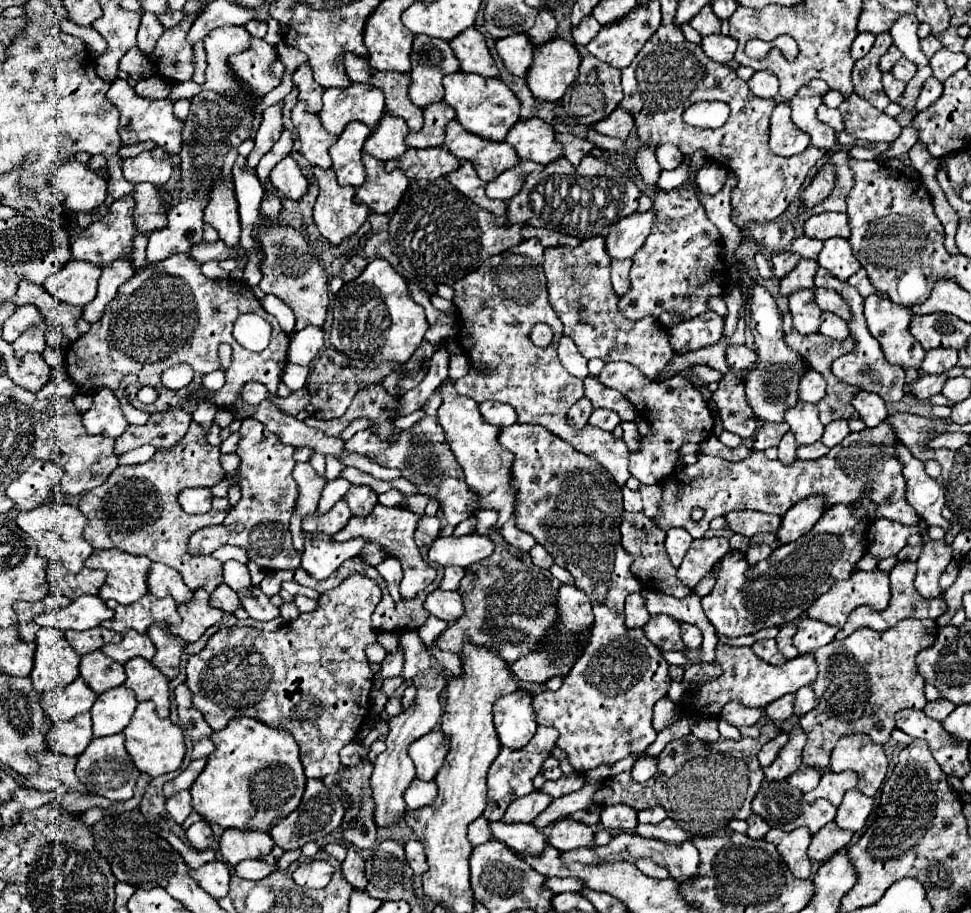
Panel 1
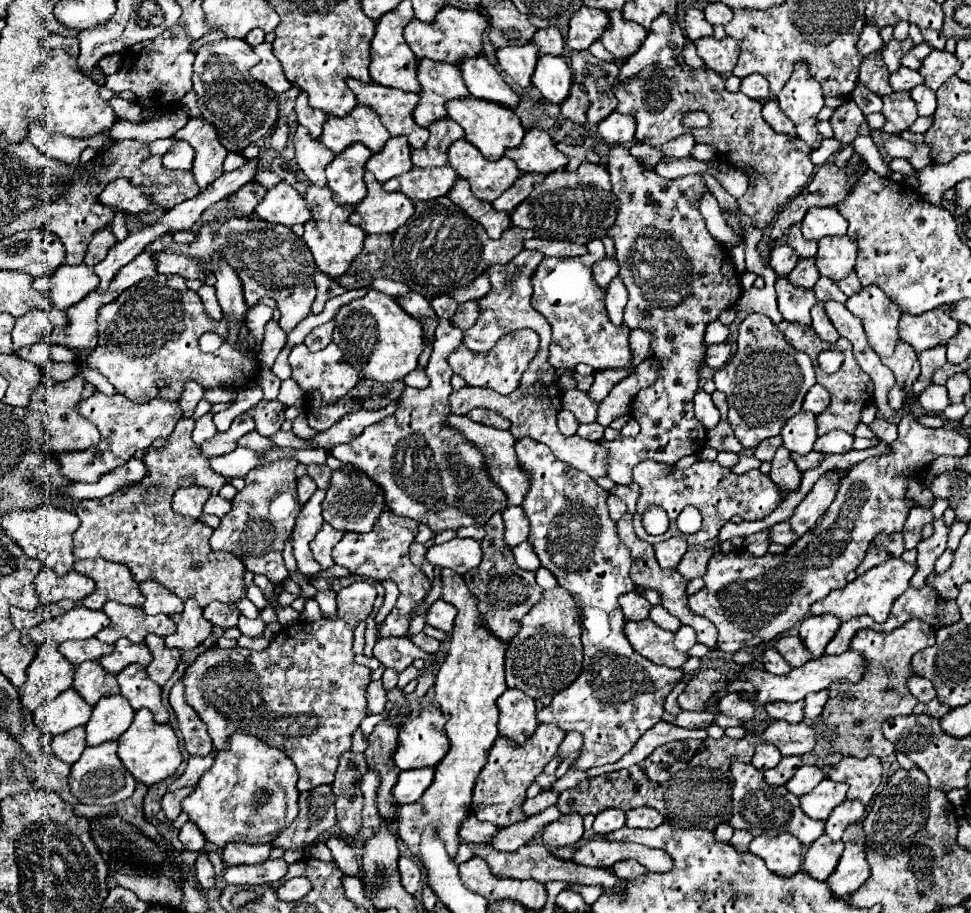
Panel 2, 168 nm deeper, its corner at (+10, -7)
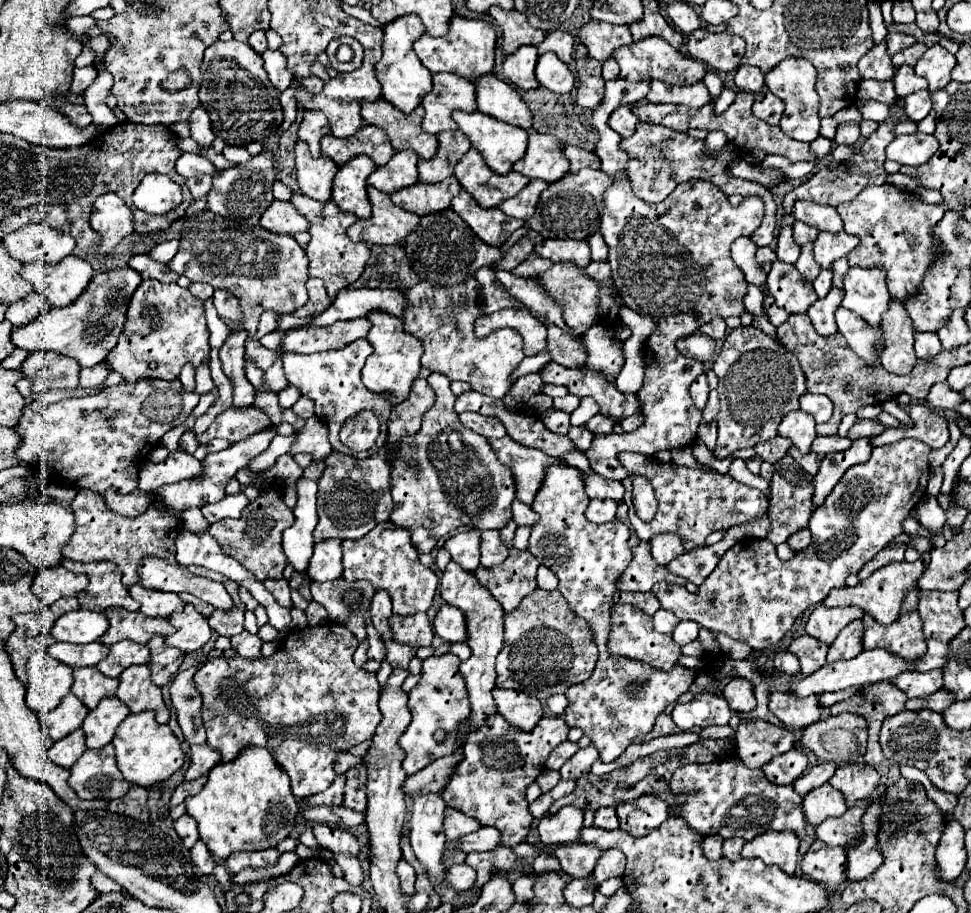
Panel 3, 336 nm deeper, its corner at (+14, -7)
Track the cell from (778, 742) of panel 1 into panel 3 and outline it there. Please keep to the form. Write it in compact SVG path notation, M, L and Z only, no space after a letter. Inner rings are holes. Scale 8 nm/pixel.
M758 721L736 731L736 751L748 769L762 769L774 757L790 751L794 743L794 731L776 727L768 721Z

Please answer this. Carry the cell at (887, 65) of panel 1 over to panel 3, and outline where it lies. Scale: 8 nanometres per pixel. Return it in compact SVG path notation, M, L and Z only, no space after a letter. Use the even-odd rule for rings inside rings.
M888 33L884 41L888 45L888 55L894 55L896 51L904 51L906 47L912 47L916 43L916 39L906 33Z

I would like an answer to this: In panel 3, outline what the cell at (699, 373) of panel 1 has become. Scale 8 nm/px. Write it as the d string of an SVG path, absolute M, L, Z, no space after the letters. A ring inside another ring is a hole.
M754 325L732 329L712 371L720 379L718 395L722 405L718 413L718 445L714 449L714 457L718 459L726 459L736 449L754 447L760 441L776 437L780 421L786 413L798 409L798 399L806 393L806 377L796 355Z

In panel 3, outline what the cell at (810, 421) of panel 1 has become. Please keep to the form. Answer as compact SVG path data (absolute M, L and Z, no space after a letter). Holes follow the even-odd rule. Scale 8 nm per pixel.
M802 409L788 413L782 423L778 425L778 435L792 441L794 447L800 449L800 453L808 453L810 445L816 437L816 423L814 417Z

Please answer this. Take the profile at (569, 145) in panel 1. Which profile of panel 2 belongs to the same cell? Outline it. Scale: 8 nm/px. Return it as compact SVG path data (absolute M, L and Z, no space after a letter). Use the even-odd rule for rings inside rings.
M558 143L556 147L570 159L570 163L566 167L568 171L576 171L580 167L580 163L588 159L588 149L584 149L584 147L572 147L572 145L566 145L566 143Z

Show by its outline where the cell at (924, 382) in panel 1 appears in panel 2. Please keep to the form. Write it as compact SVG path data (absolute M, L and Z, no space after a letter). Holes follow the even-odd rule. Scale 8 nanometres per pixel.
M928 385L920 393L918 401L924 407L924 411L928 411L928 413L942 413L950 405L944 385Z

